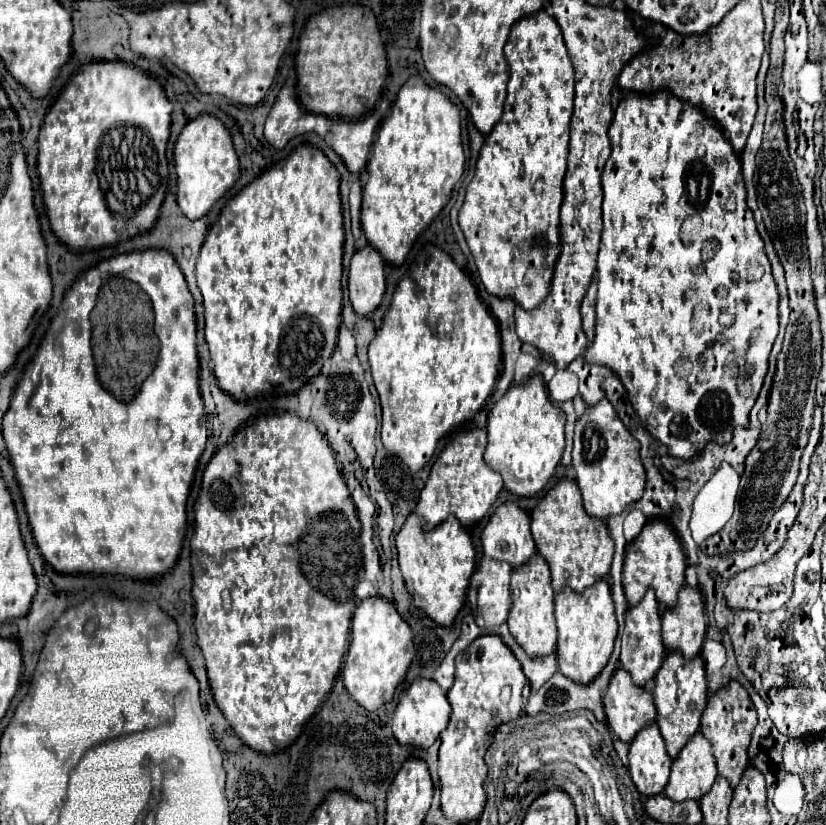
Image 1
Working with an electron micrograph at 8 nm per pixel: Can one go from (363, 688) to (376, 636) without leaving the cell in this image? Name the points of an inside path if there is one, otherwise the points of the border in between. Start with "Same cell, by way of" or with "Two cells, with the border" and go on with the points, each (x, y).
Same cell, by way of (370, 662)

